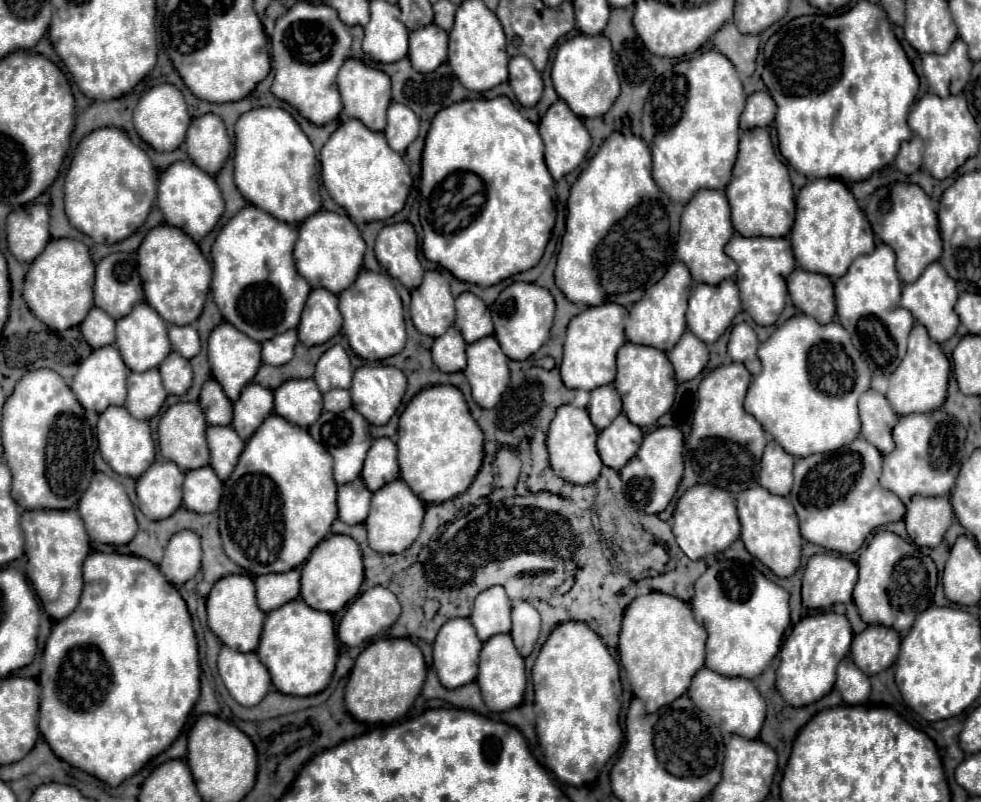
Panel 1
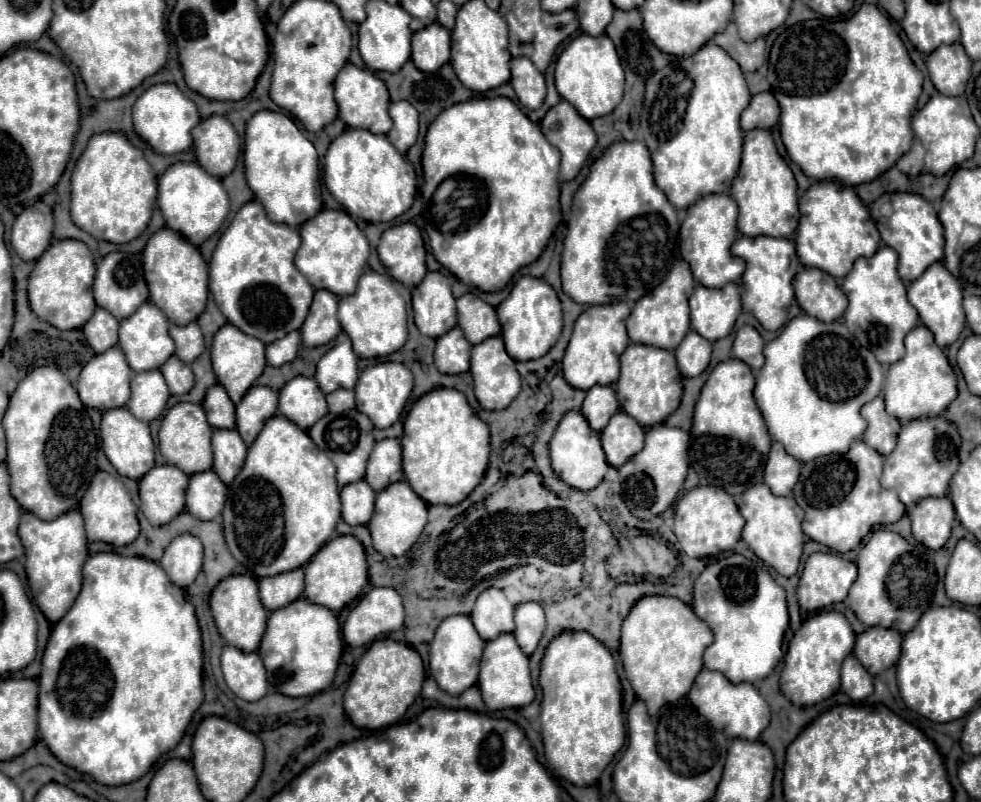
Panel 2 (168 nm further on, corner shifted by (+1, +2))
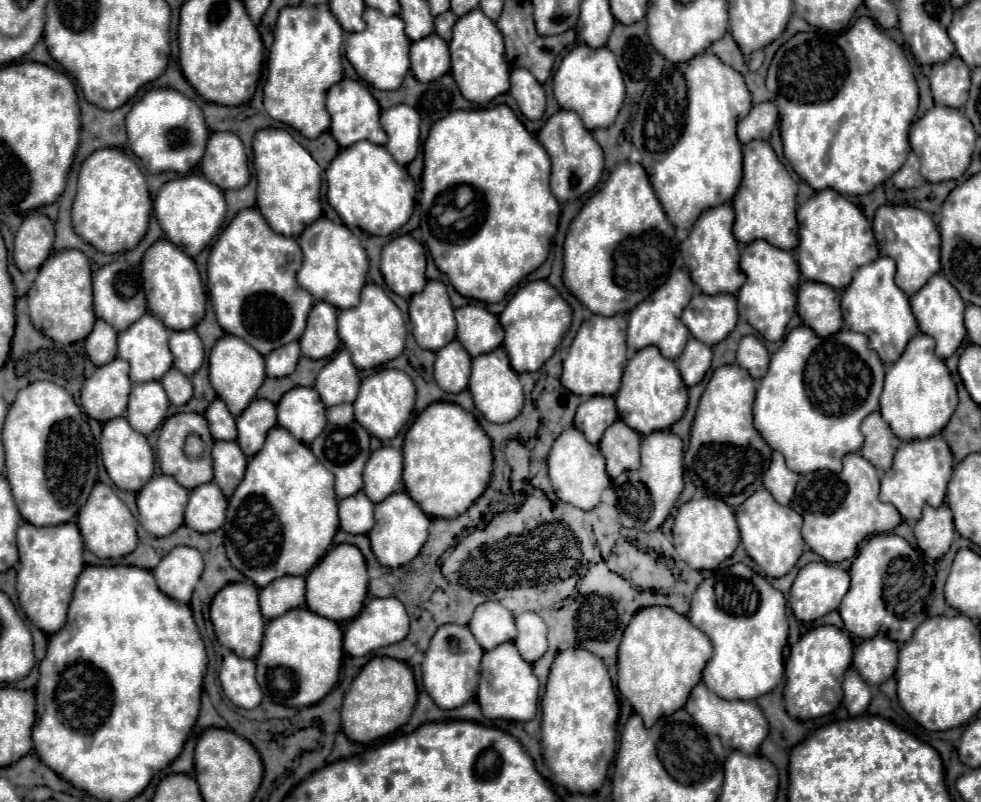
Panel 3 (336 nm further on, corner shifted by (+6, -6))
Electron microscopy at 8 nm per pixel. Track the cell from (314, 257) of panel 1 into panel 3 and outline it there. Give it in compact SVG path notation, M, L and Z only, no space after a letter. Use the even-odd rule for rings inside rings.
M322 216L300 234L298 244L304 254L302 266L296 272L298 284L308 290L314 300L324 300L340 310L354 308L360 302L360 288L366 284L368 272L368 258L360 240L344 224L334 224Z

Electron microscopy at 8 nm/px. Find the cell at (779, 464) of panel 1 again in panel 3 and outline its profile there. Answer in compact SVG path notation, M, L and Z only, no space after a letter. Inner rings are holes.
M774 452L772 464L764 474L764 488L774 496L778 504L790 504L796 482L798 482L798 474L786 468L784 456L780 456L780 452Z

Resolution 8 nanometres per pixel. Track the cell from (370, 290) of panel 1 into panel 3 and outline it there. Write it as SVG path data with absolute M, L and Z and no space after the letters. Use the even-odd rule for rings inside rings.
M374 282L366 284L360 292L360 304L356 308L340 310L338 314L338 336L346 350L352 354L352 362L360 370L370 370L394 360L404 350L406 326L400 308L390 300L390 296Z

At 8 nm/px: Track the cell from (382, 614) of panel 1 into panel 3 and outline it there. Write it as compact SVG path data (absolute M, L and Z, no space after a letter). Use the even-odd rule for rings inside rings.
M372 598L362 612L348 624L344 632L344 652L350 656L366 656L368 652L404 640L408 634L408 614L396 598Z

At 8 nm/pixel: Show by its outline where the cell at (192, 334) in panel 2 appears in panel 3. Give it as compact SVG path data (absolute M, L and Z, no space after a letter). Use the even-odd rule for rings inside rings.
M174 330L170 334L170 352L174 354L174 366L186 376L194 374L202 366L204 348L194 330Z

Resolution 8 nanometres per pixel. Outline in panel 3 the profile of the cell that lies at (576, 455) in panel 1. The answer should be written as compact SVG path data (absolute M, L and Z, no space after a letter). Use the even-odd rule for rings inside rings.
M574 426L566 428L552 444L548 456L548 474L556 496L562 502L568 502L582 510L592 510L596 504L600 504L602 490L610 484L610 476L606 474L606 460L600 454L598 446L586 442L584 434Z

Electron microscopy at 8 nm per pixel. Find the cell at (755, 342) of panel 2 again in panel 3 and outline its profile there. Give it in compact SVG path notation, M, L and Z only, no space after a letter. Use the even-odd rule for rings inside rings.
M744 336L736 350L736 362L750 372L752 378L762 378L768 370L770 354L766 352L764 344L754 336Z

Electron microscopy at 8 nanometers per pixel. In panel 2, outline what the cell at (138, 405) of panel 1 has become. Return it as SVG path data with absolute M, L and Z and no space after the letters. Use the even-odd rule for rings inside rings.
M159 370L135 374L131 380L131 392L127 408L143 422L155 420L165 410L169 400L169 388Z

